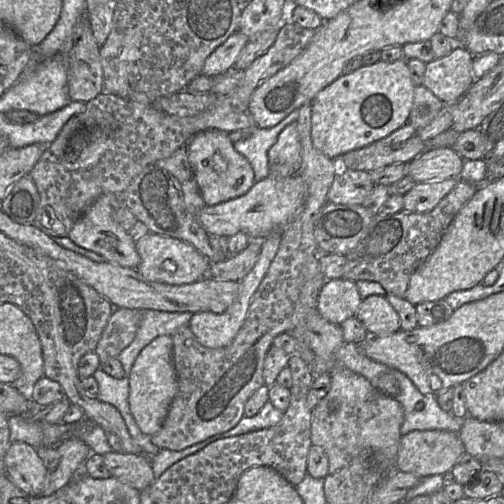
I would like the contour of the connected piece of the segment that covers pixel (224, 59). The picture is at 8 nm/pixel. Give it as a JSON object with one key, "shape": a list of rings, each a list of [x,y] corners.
{"shape":[[[239,30],[232,33],[205,60],[201,74],[214,77],[233,68],[248,37]]]}

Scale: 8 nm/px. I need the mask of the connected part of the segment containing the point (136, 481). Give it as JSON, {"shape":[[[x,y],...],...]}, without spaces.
{"shape":[[[111,451],[103,455],[104,464],[112,476],[140,491],[155,480],[150,459],[142,454]]]}

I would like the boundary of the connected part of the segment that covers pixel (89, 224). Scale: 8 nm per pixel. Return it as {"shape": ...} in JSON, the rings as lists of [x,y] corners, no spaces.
{"shape":[[[107,193],[99,196],[75,222],[68,237],[77,246],[103,256],[110,263],[136,269],[140,263],[140,256],[136,250],[135,241],[114,218],[114,213],[120,205],[122,205],[120,195]]]}

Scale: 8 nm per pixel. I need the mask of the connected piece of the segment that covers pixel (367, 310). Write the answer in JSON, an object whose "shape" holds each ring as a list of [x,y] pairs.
{"shape":[[[370,295],[362,299],[355,317],[370,336],[383,337],[400,330],[399,315],[385,296]]]}

